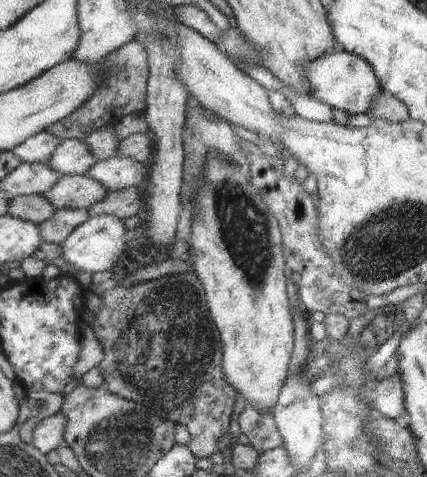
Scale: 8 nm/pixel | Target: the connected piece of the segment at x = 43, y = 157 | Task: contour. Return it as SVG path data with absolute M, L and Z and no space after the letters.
M44 131L18 146L13 152L16 156L20 156L24 163L49 164L60 144L62 144L62 138L54 136L50 131Z

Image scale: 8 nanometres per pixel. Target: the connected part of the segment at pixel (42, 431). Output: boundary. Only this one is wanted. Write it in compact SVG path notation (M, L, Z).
M60 412L56 416L46 418L36 428L35 445L46 454L52 450L58 450L67 442L66 431L68 426L70 426L70 418L66 412Z

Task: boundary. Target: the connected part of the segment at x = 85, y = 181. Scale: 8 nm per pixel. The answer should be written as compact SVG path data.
M64 175L64 178L58 182L58 186L51 190L45 196L58 209L89 209L91 206L102 202L108 198L111 190L96 178L88 175Z

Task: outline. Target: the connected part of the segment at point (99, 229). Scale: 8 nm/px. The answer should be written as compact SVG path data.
M110 214L91 216L90 220L77 228L63 244L63 258L78 271L83 270L96 274L96 272L106 272L106 270L113 269L118 264L118 260L124 256L130 240L131 235L126 229L125 221Z

